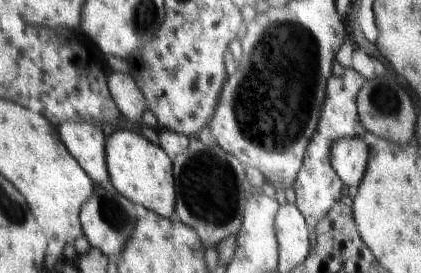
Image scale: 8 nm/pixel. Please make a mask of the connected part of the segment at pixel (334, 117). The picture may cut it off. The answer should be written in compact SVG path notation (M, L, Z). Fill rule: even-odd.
M346 68L341 76L331 75L326 84L326 95L318 120L317 130L307 145L303 166L297 173L293 186L296 194L295 206L303 214L311 232L315 225L333 208L337 200L343 199L341 188L343 183L331 166L331 147L343 138L361 138L368 143L373 141L359 120L357 95L366 79L353 68Z

